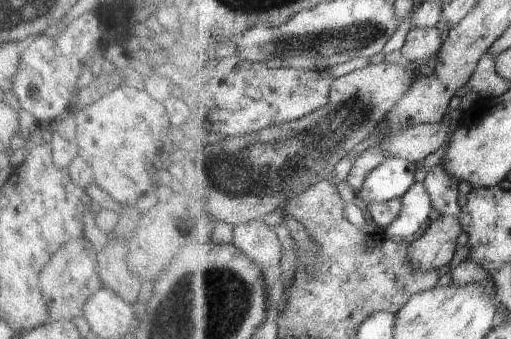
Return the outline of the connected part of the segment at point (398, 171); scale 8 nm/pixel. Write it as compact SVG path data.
M392 157L377 166L366 177L356 197L364 203L385 203L403 197L416 178L416 164L401 157Z

